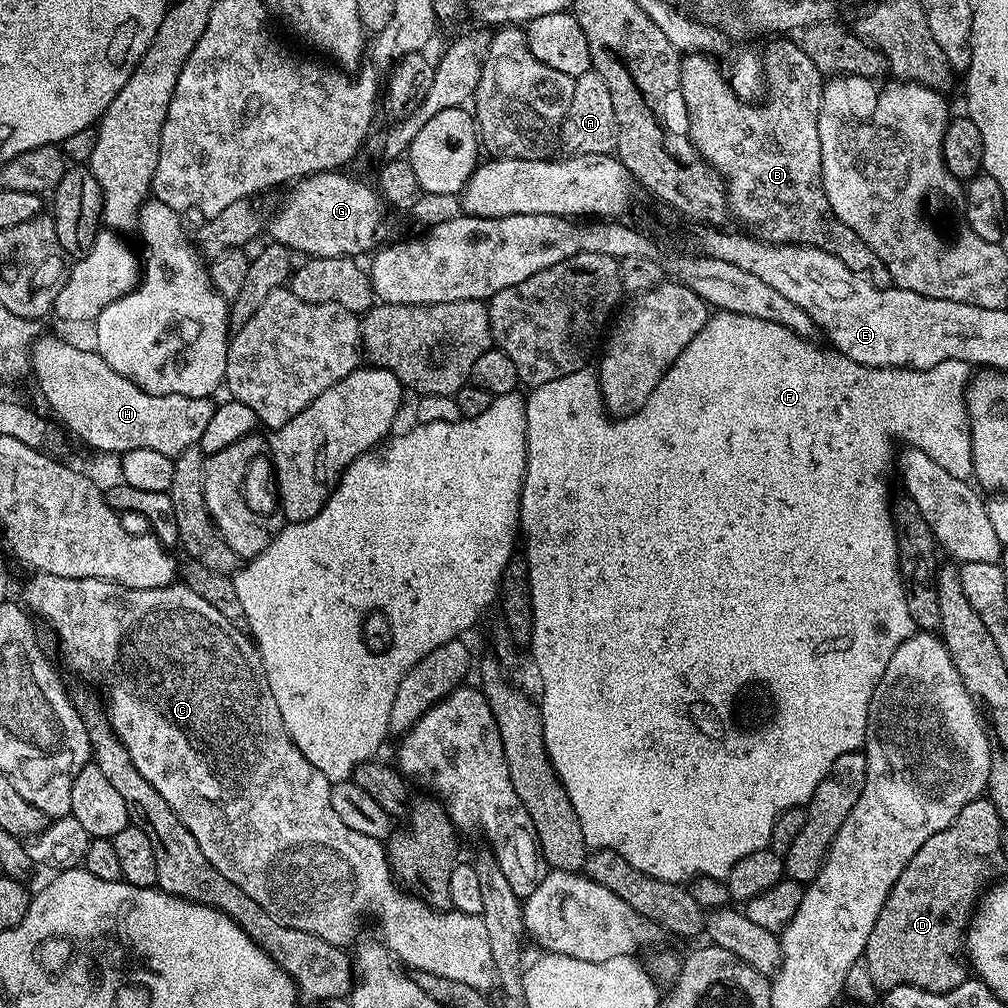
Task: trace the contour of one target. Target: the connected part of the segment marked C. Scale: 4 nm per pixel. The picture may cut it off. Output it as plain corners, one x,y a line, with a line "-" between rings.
45,572
32,574
24,588
24,600
23,603
29,613
37,612
56,631
56,636
60,639
60,652
64,655
65,662
80,676
97,676
101,686
108,691
108,720
112,723
114,734
120,739
122,746
126,746
126,754
130,754
134,770
138,770
138,774
142,774
142,778
146,778
146,782
150,782
150,786
154,786
154,790
158,790
158,794
162,794
162,798
170,802
170,810
174,810
174,814
182,818
186,830
194,834
194,842
202,846
202,854
206,854
210,866
214,866
218,874
230,878
230,882
234,882
238,890
250,894
250,898
254,898
254,902
258,902
258,906
262,906
262,910
266,910
270,918
282,922
282,926
306,930
306,934
314,934
331,944
348,946
348,943
351,945
357,939
356,927
360,924
360,916
366,915
368,911
376,912
376,924
380,927
379,939
401,965
409,964
409,969
438,974
438,978
466,982
466,986
474,986
474,990
482,993
487,993
488,987
491,984
493,987
497,983
494,954
490,954
490,937
486,934
486,922
482,922
480,915
431,908
419,896
405,890
394,879
392,868
388,865
388,853
381,841
369,838
367,834
358,834
358,830
350,830
350,826
342,823
342,818
338,818
334,806
330,806
333,781
328,780
326,774
322,774
314,766
310,766
302,750
294,746
282,722
278,702
274,702
274,694
270,694
270,682
264,673
255,643
243,631
240,633
241,629
237,625
231,624
222,614
218,614
209,602
180,582
170,583
164,588
138,590
109,580
58,578

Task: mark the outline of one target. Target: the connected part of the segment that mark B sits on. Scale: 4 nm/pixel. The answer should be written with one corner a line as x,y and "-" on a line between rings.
776,38
762,52
766,99
763,102
740,100
731,83
720,73
720,68
703,51
685,55
680,61
680,93
684,99
682,108
688,114
688,137
708,166
724,181
728,194
728,210
744,224
749,224
751,235
767,240
770,244
805,244
808,248
826,250
834,254
850,271
879,288
893,287
890,270
830,210
830,202
822,186
820,173
821,146
818,142
818,110
820,95
824,89
822,74
810,58
802,51
799,43
788,38

